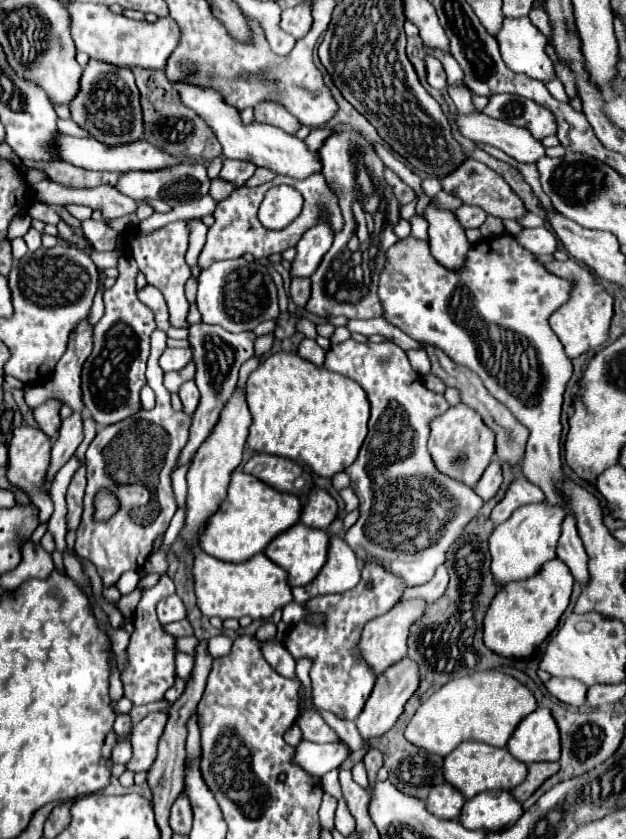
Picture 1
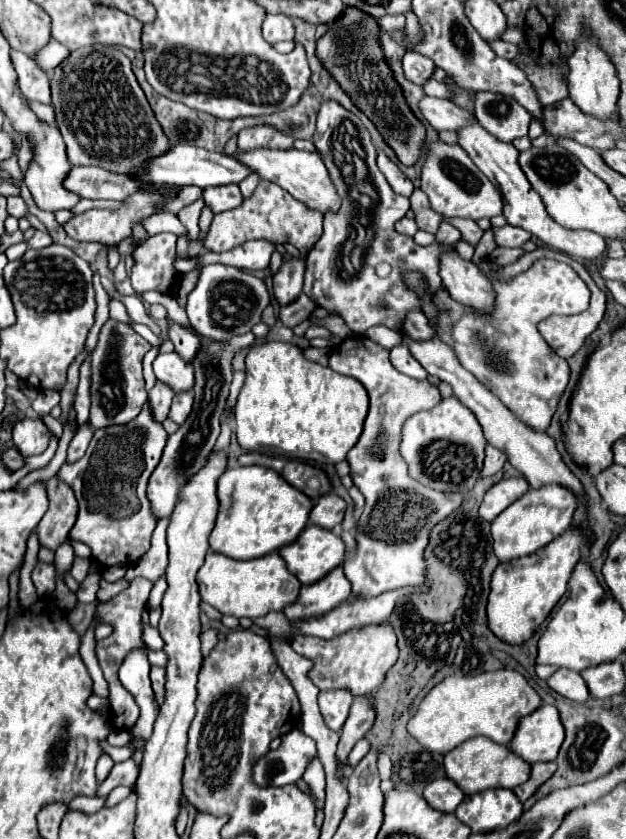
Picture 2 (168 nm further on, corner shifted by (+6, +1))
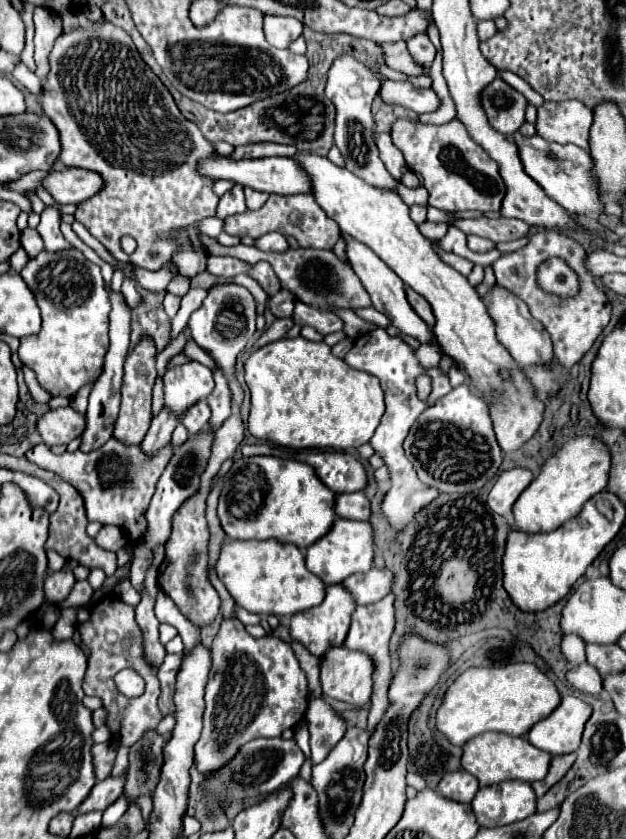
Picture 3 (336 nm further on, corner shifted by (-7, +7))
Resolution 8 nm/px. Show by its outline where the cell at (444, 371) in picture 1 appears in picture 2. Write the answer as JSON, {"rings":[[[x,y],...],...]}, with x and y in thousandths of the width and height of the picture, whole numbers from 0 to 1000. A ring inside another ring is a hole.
{"rings":[[[653,371],[647,387],[644,387],[644,395],[653,404],[666,404],[666,406],[679,406],[695,399],[695,395],[685,387],[685,383],[679,380],[676,371]]]}

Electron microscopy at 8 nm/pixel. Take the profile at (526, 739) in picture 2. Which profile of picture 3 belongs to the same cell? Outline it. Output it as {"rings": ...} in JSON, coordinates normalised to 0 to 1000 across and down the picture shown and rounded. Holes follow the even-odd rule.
{"rings":[[[907,828],[882,847],[879,855],[872,855],[869,859],[863,859],[847,869],[843,883],[859,893],[875,895],[879,900],[914,897],[927,888],[927,878],[936,859],[942,857],[942,850],[946,845],[939,838],[933,838],[917,828]]]}

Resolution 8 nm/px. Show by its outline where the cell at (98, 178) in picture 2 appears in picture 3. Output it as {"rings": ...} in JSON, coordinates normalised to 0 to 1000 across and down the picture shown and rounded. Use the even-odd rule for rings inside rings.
{"rings":[[[93,199],[67,213],[67,223],[83,232],[93,244],[128,242],[144,237],[163,225],[163,211],[157,206],[121,201],[121,199]]]}

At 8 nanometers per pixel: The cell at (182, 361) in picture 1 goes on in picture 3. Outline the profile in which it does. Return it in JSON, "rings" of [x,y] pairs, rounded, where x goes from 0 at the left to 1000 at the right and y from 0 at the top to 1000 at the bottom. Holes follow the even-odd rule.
{"rings":[[[316,430],[275,437],[262,445],[262,485],[291,497],[310,478],[329,476],[342,464],[339,442]]]}

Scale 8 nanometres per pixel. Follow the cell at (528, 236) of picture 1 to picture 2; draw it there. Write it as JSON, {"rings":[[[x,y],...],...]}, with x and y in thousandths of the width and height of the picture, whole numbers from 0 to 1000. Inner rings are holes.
{"rings":[[[807,268],[800,273],[788,273],[791,275],[791,287],[800,294],[835,294],[848,280],[845,275],[832,273],[832,271],[819,271],[819,268]]]}

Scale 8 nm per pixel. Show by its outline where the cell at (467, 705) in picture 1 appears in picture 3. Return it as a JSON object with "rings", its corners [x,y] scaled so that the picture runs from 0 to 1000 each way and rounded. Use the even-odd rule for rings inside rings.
{"rings":[[[815,790],[805,795],[744,797],[712,824],[709,838],[696,850],[696,867],[722,888],[741,888],[773,871],[840,876],[850,864],[866,859],[895,840],[888,816],[853,790]]]}

